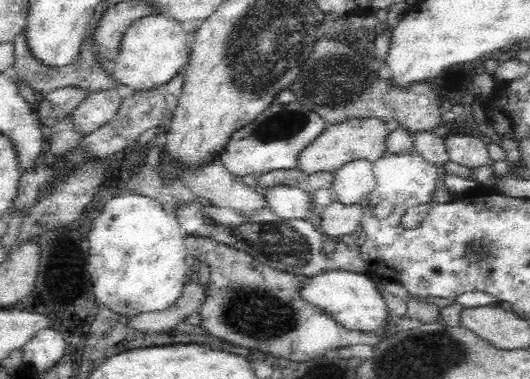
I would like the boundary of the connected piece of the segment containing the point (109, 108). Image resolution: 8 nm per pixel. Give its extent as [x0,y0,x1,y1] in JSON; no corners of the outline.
[72,87,122,134]

